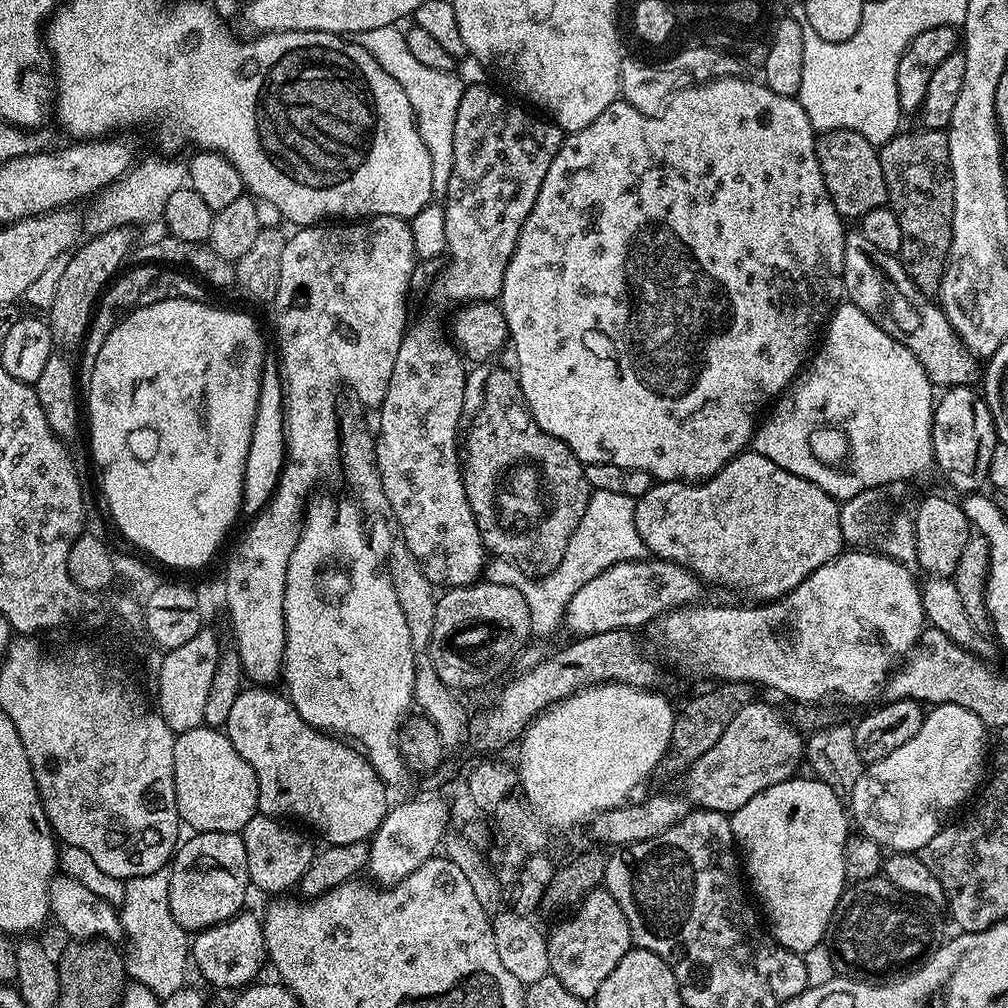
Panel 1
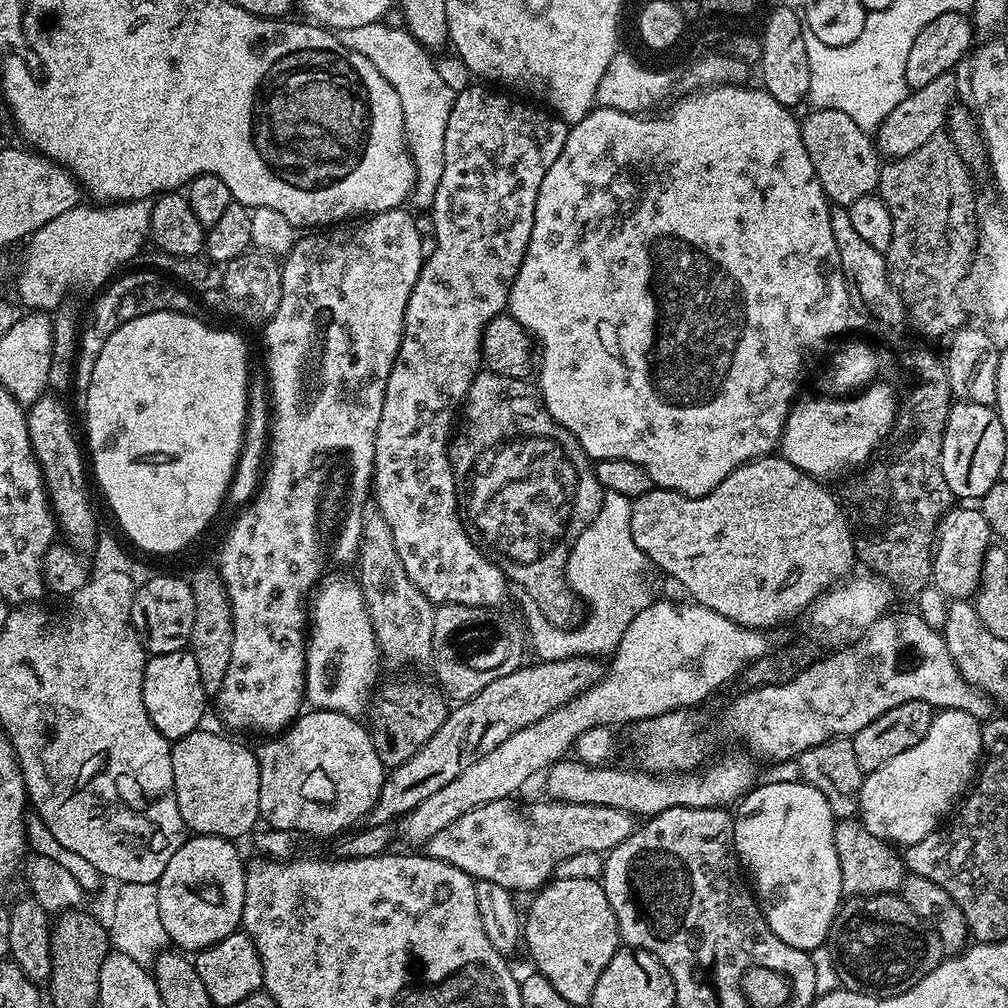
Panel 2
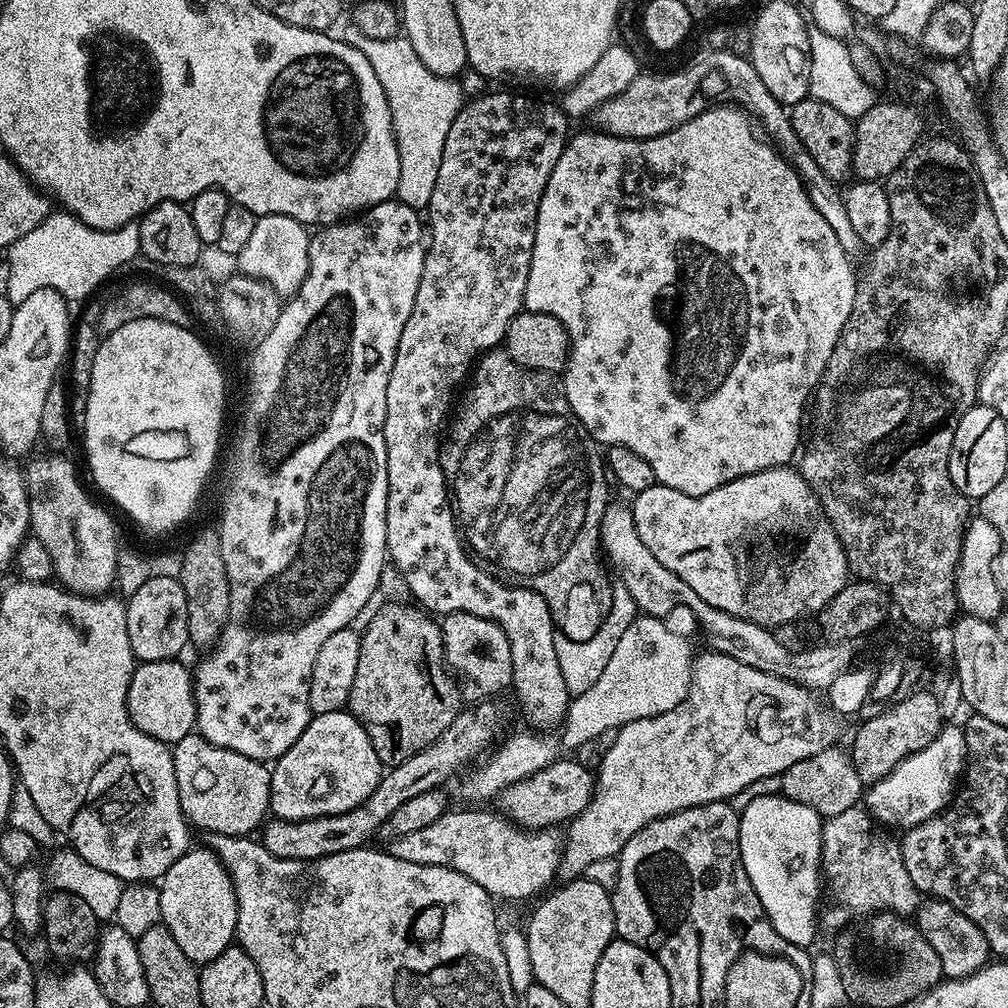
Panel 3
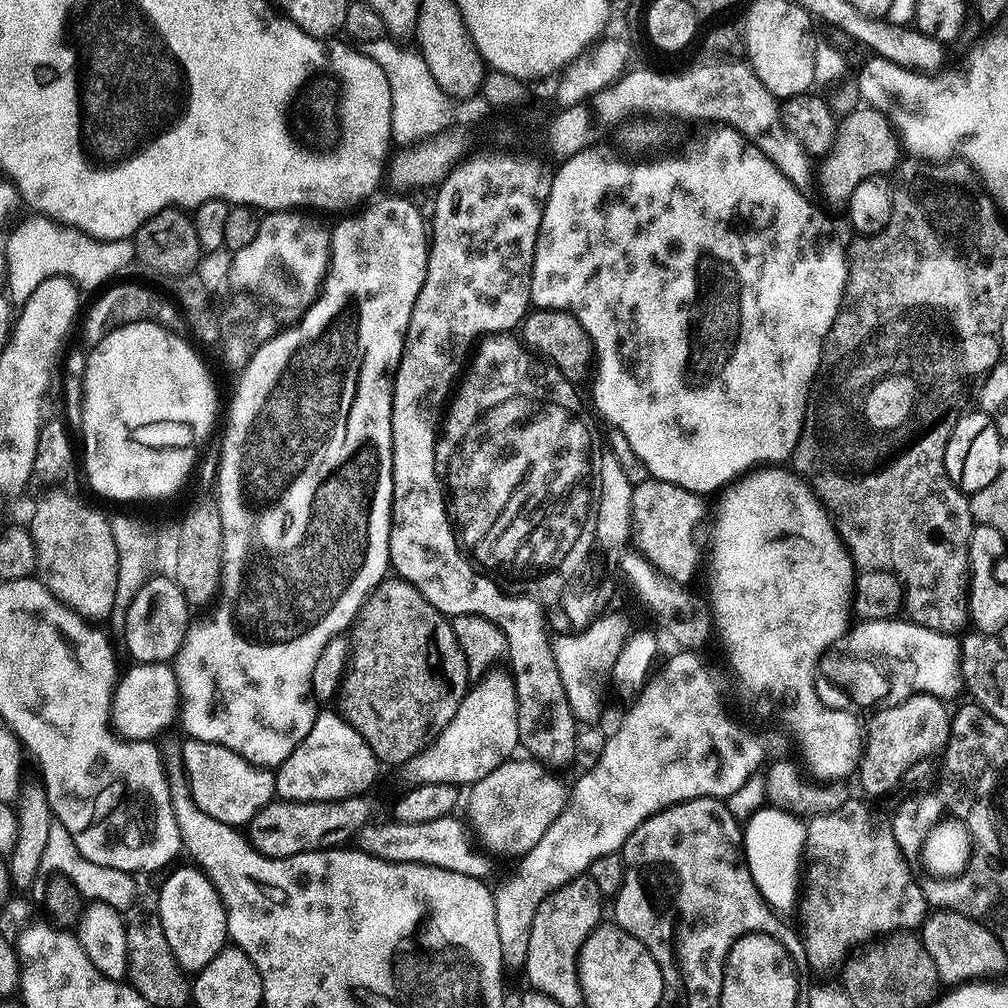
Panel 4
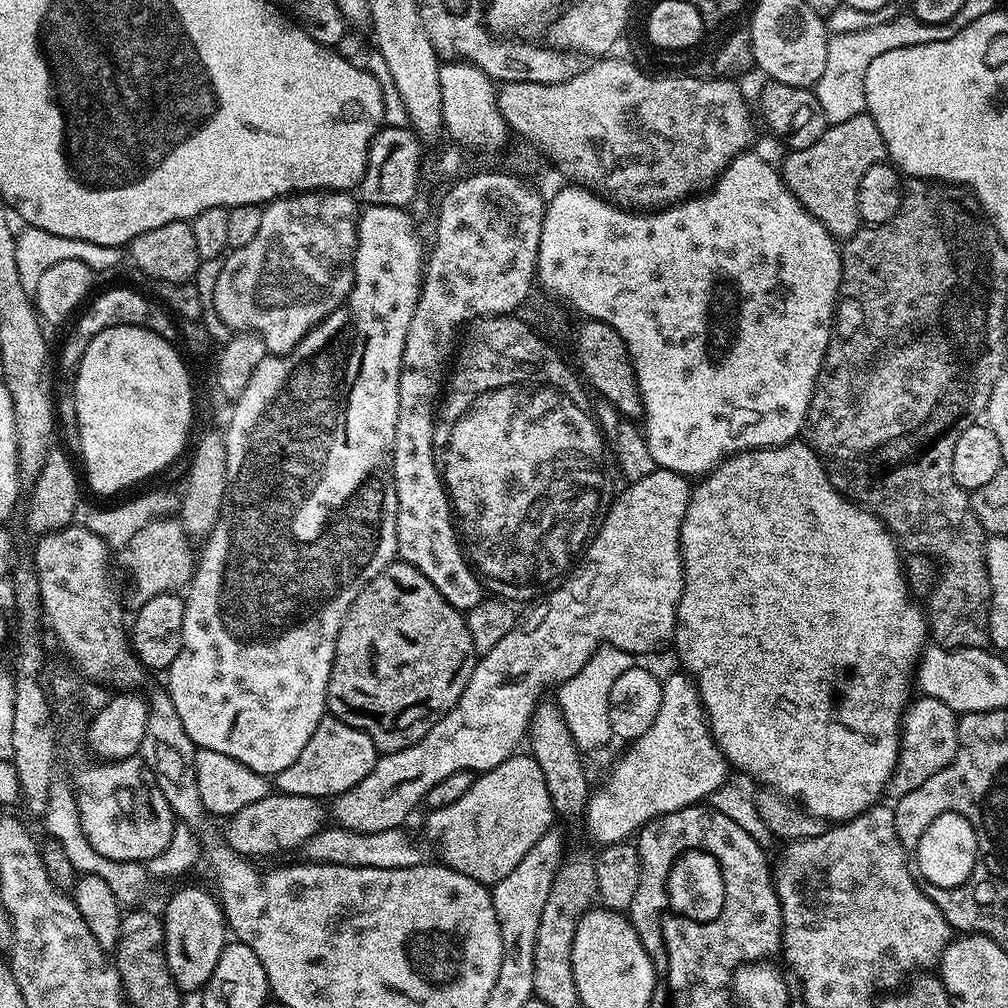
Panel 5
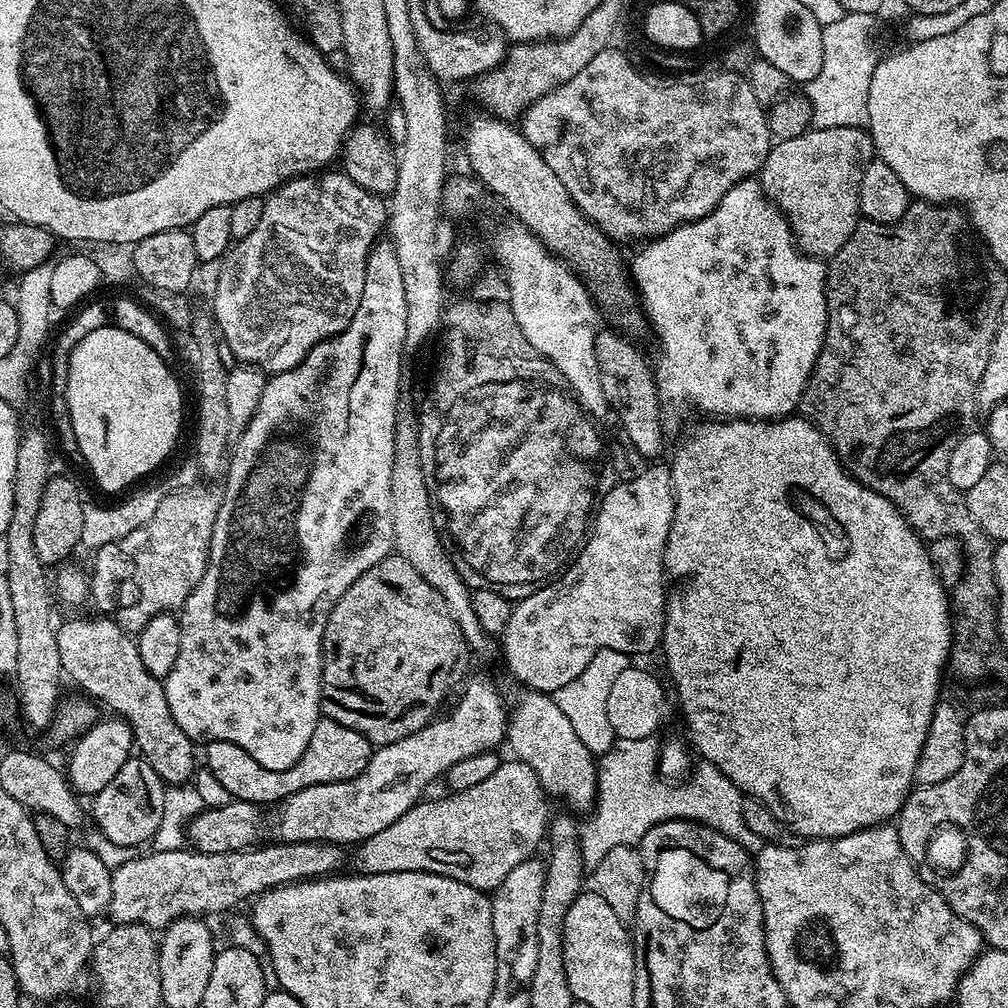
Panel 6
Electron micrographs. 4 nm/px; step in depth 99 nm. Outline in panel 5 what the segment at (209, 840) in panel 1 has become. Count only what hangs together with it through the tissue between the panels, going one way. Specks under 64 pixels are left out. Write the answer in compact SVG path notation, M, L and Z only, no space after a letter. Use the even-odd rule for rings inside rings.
M180 888L168 900L163 912L166 962L174 982L184 994L199 993L218 966L218 954L226 943L226 921L220 901L204 888Z

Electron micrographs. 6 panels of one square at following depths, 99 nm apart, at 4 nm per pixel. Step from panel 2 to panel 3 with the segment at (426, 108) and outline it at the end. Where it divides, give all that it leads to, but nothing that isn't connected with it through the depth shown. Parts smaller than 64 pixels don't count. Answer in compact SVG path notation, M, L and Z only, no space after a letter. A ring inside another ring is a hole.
M353 22L347 28L342 33L344 43L354 46L354 50L362 53L366 62L374 66L374 74L378 74L378 82L382 82L382 90L390 106L400 163L395 199L417 210L427 209L430 194L434 194L434 182L438 182L446 134L450 134L454 118L466 103L465 94L455 79L426 70L422 58L418 58L414 46L410 46L403 35L373 39L362 34Z

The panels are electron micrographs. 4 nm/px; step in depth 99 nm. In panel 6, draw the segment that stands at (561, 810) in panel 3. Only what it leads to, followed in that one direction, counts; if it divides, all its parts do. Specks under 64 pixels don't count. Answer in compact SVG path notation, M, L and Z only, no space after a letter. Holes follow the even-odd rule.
M515 758L505 759L498 770L490 774L490 778L478 782L478 786L470 786L470 790L444 794L441 800L428 799L421 799L419 804L406 810L406 814L402 814L394 826L378 830L378 834L358 845L355 849L356 864L361 873L429 872L466 882L466 886L474 886L479 892L488 894L501 884L514 866L518 866L518 862L529 859L535 853L532 851L540 843L545 843L550 823L549 801L544 787L538 782L538 774Z

